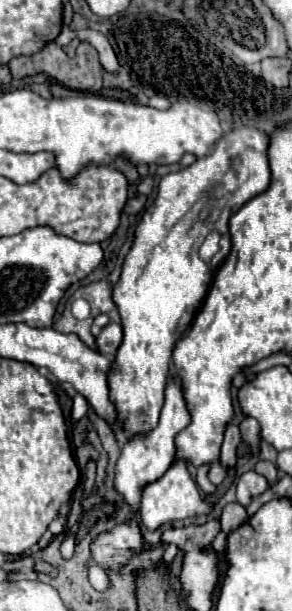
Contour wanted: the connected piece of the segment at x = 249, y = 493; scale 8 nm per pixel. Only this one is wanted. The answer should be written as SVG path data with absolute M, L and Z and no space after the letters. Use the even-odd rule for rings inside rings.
M245 472L237 482L237 502L241 506L249 506L253 498L267 490L267 480L257 472Z

